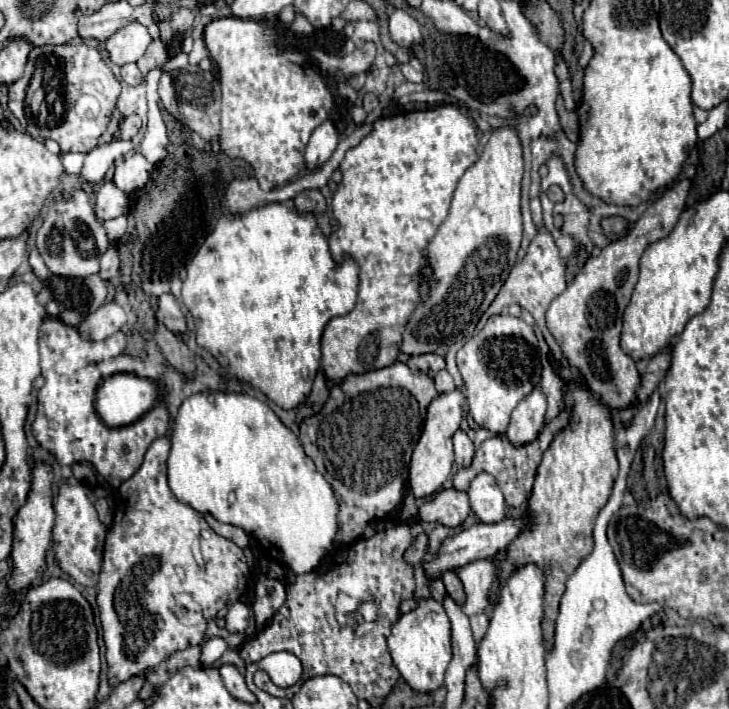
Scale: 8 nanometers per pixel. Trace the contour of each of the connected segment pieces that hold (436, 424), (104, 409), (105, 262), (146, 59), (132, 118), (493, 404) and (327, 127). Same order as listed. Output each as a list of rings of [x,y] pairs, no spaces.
[[[452,391],[448,395],[438,395],[428,407],[428,417],[426,417],[420,441],[416,443],[416,447],[412,451],[412,461],[410,461],[408,483],[410,483],[412,495],[416,499],[432,497],[434,493],[438,493],[442,489],[442,485],[450,477],[452,463],[454,463],[452,435],[456,433],[456,429],[460,427],[460,421],[462,421],[462,409],[460,409],[462,401],[464,401],[462,391]]]
[[[118,373],[102,381],[96,393],[96,411],[110,427],[134,423],[158,401],[158,383],[130,373]]]
[[[108,247],[108,251],[102,255],[102,259],[100,259],[100,277],[104,279],[104,281],[110,281],[110,279],[114,279],[114,277],[118,277],[118,273],[120,273],[120,259],[118,259],[118,251],[116,251],[116,247]]]
[[[156,39],[154,43],[152,43],[152,47],[146,51],[146,55],[138,61],[138,69],[146,76],[150,69],[154,69],[158,63],[162,63],[164,61],[164,51],[166,51],[166,47],[160,43],[160,39]]]
[[[128,115],[128,117],[124,119],[124,123],[122,123],[122,127],[120,127],[120,131],[118,131],[116,135],[122,137],[122,139],[132,139],[132,137],[140,131],[140,127],[142,127],[140,117],[138,117],[138,115]]]
[[[512,315],[490,317],[484,329],[458,351],[456,363],[464,379],[464,395],[470,415],[480,427],[496,435],[502,435],[508,429],[514,405],[518,405],[522,397],[528,397],[534,391],[534,385],[540,385],[542,379],[536,333],[522,317]]]
[[[326,119],[322,125],[318,125],[318,129],[314,129],[308,145],[306,145],[306,165],[310,169],[320,167],[324,161],[328,161],[328,157],[332,155],[332,151],[338,145],[338,131],[332,123],[332,119]]]

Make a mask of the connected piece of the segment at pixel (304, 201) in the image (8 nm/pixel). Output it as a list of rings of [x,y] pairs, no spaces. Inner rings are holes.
[[[318,189],[298,193],[294,197],[294,205],[296,205],[296,211],[302,211],[302,213],[312,211],[312,213],[316,213],[322,233],[330,235],[330,217],[328,217],[328,209],[326,209],[326,199]]]

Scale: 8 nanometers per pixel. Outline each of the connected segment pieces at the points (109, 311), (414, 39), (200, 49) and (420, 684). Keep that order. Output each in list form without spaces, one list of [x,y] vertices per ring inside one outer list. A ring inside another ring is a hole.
[[[110,301],[110,303],[104,303],[96,313],[88,315],[78,325],[78,329],[88,339],[100,341],[100,339],[106,339],[106,337],[118,333],[124,325],[126,325],[126,311],[118,303]]]
[[[396,9],[390,15],[390,35],[404,49],[412,49],[414,45],[420,45],[422,43],[420,25],[416,23],[416,19],[412,19],[402,9]]]
[[[202,37],[194,39],[194,49],[190,51],[190,63],[200,63],[204,57],[208,57],[208,49]]]
[[[424,599],[418,603],[418,609],[400,615],[392,625],[388,637],[388,649],[404,681],[418,693],[434,693],[442,687],[446,667],[452,661],[452,643],[450,643],[450,619],[442,603],[434,599]]]

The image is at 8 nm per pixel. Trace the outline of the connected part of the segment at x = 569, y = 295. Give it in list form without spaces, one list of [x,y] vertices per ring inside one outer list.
[[[690,179],[672,183],[648,209],[632,223],[628,233],[608,243],[598,257],[590,257],[574,281],[560,293],[546,311],[546,325],[558,345],[562,347],[570,365],[578,371],[584,383],[600,395],[600,399],[612,409],[628,409],[636,403],[640,389],[640,373],[636,361],[628,357],[620,347],[622,315],[630,303],[638,281],[638,259],[646,245],[664,239],[676,225],[690,191]]]

